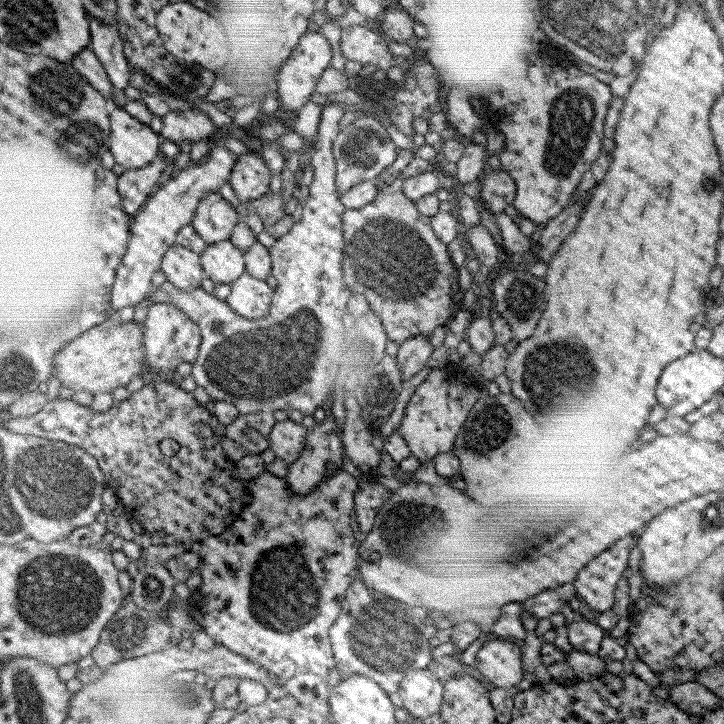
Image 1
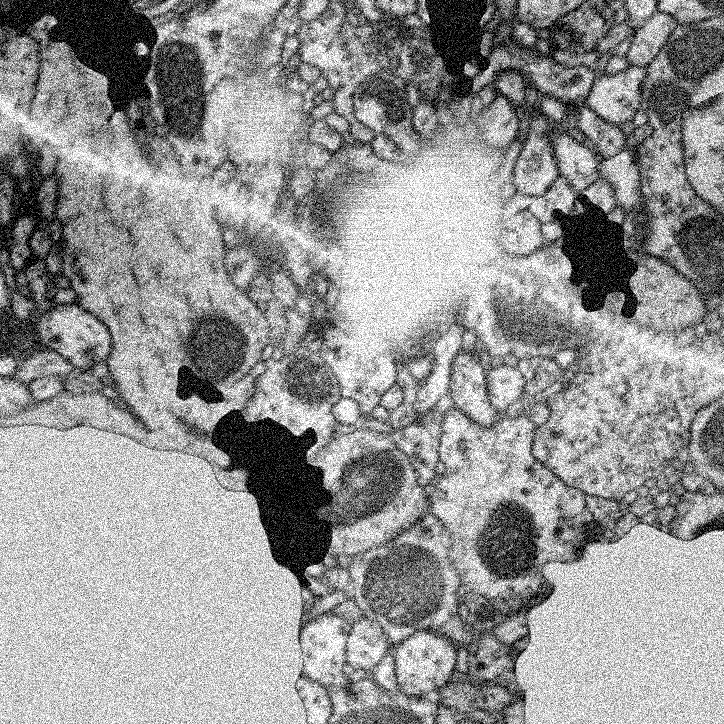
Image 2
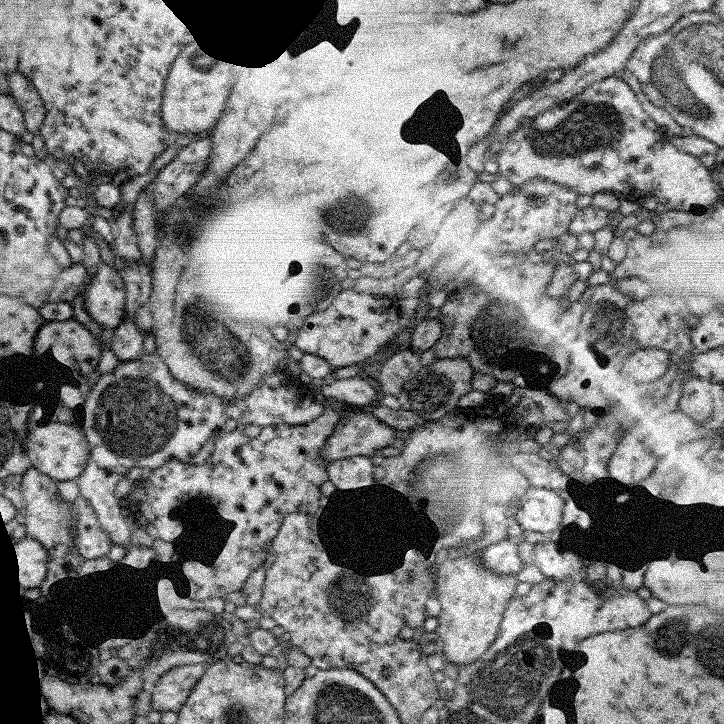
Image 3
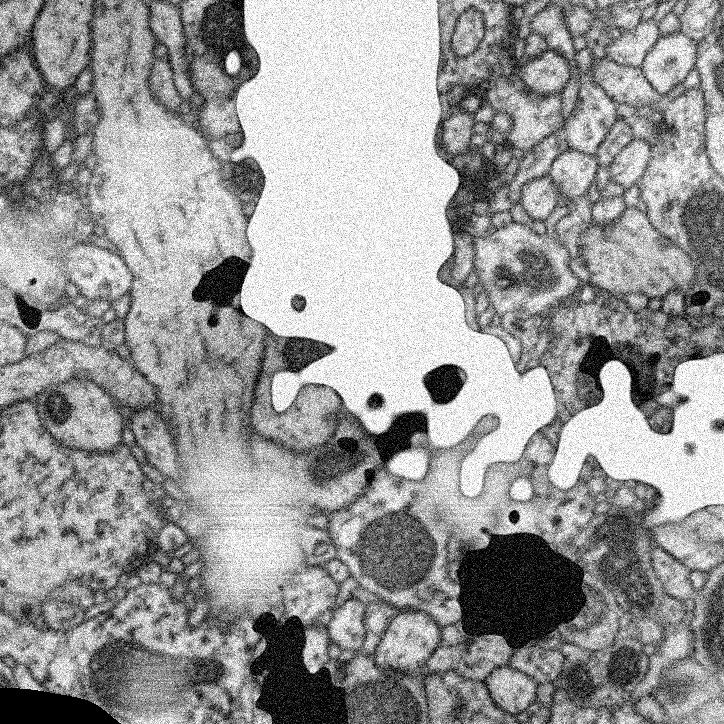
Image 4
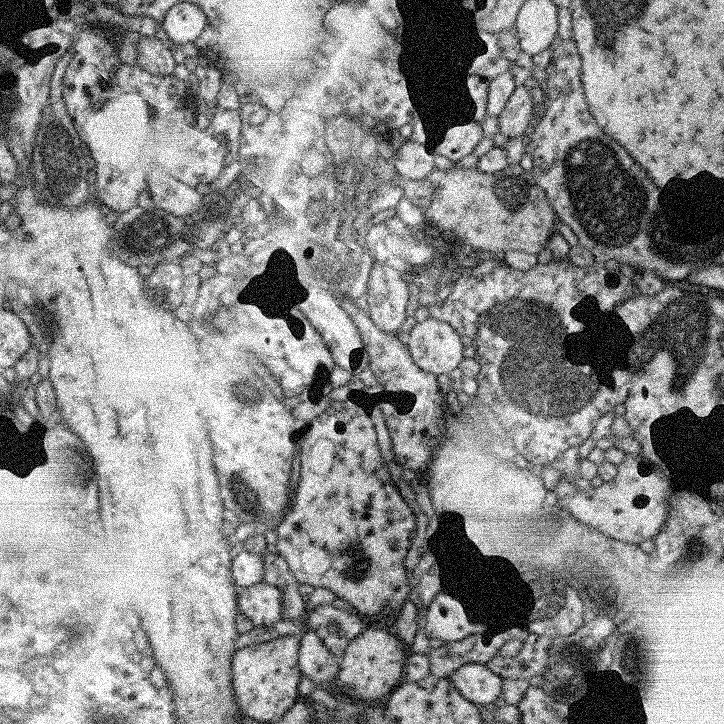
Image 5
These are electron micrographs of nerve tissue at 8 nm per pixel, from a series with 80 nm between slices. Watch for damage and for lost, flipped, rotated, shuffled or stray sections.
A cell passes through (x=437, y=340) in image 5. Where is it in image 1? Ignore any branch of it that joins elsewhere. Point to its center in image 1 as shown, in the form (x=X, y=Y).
(x=287, y=439)

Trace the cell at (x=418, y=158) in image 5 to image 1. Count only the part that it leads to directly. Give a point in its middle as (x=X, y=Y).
(x=251, y=298)

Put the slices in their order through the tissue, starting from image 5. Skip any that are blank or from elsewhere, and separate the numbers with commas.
5, 4, 3, 2, 1

